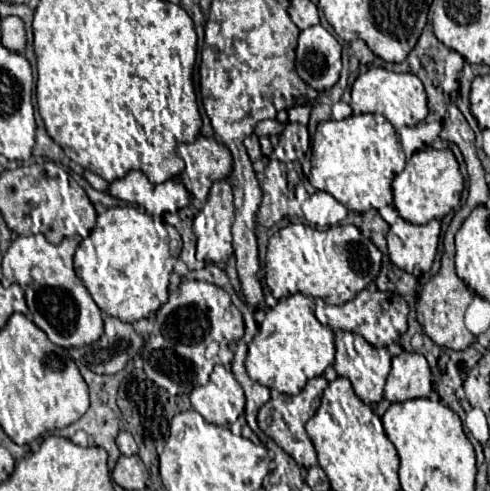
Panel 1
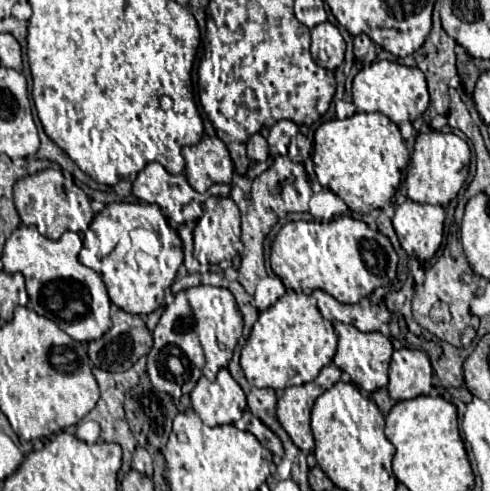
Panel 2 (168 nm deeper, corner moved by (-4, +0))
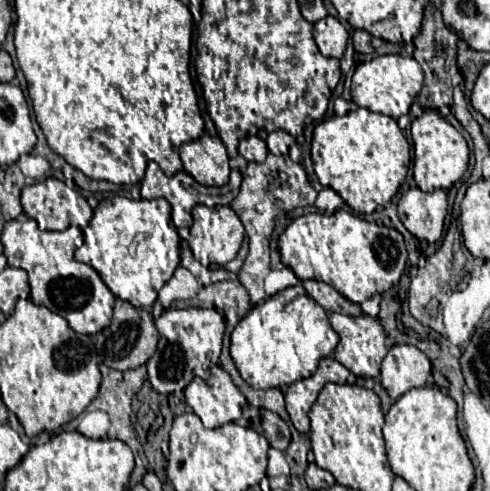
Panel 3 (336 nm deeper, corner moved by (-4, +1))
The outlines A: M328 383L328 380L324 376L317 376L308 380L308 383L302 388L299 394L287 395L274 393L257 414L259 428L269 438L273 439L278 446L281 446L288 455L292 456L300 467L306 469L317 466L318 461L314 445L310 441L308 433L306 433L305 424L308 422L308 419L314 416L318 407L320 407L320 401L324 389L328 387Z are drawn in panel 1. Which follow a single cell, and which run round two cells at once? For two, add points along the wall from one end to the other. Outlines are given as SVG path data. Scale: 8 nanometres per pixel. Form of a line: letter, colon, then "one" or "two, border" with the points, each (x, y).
A: one

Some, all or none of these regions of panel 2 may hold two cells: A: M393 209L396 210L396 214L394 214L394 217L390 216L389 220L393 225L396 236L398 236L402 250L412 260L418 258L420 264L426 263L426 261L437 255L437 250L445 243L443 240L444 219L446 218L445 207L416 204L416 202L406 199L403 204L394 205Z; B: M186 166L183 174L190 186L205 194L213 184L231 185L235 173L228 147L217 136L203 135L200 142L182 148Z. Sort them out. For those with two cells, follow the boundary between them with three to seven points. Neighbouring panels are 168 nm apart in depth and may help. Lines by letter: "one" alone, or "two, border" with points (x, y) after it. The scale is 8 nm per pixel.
A: one
B: one

